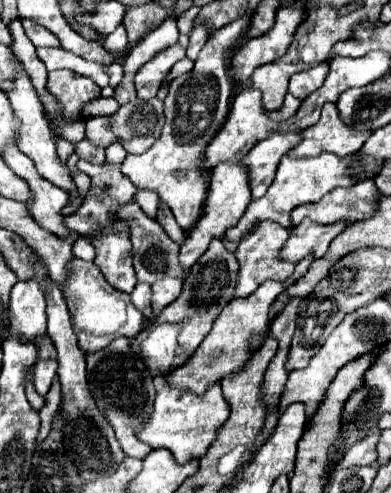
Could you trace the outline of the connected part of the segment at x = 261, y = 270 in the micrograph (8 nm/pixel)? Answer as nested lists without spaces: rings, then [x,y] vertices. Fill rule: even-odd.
[[[259,222],[253,232],[249,232],[241,242],[239,242],[239,248],[237,248],[237,260],[239,260],[239,282],[237,282],[237,288],[235,288],[235,294],[245,298],[249,296],[257,286],[261,286],[265,280],[285,280],[289,278],[289,274],[293,274],[293,264],[291,262],[285,262],[281,260],[279,252],[281,248],[285,246],[287,238],[289,238],[289,228],[283,228],[275,222]]]

